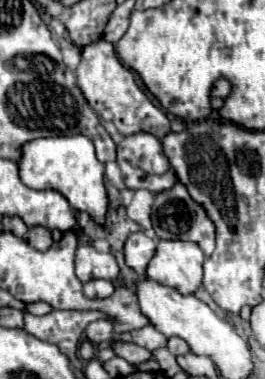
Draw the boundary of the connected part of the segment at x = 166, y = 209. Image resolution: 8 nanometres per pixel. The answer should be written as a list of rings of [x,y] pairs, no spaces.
[[[176,183],[172,189],[156,195],[156,201],[152,205],[152,227],[158,235],[158,239],[196,241],[206,257],[212,255],[212,251],[214,251],[214,223],[208,219],[202,205],[192,201],[192,197],[188,195],[188,191],[182,183]]]

